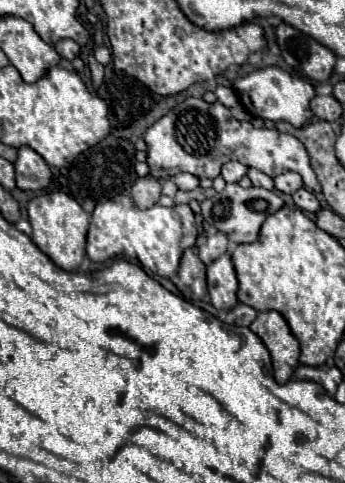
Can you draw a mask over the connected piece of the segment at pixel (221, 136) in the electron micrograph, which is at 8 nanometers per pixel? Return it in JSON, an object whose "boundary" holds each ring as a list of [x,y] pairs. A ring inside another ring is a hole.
{"boundary":[[[196,97],[184,99],[164,117],[160,117],[152,127],[148,127],[148,131],[144,133],[144,141],[148,145],[150,175],[156,179],[174,177],[176,171],[186,171],[200,179],[216,179],[224,163],[240,161],[248,167],[266,173],[268,177],[276,177],[284,171],[296,171],[302,175],[306,189],[314,193],[322,191],[322,185],[310,167],[308,153],[296,137],[280,131],[256,129],[250,121],[240,123],[232,119],[230,111],[218,101],[206,103],[204,99]]]}

